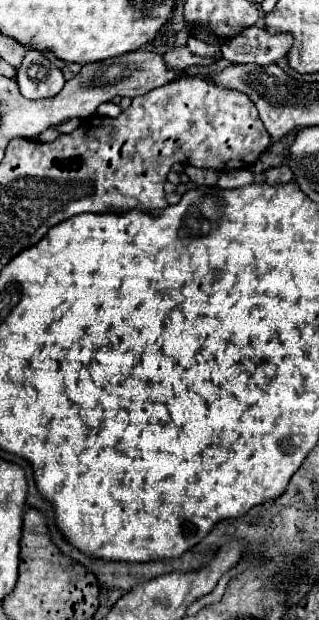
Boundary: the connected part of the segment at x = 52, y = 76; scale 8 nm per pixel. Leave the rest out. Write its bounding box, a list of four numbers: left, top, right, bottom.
[17,53,65,99]

